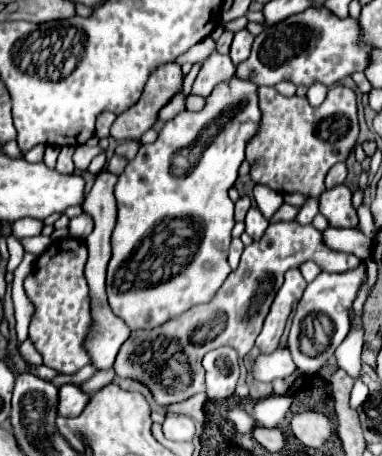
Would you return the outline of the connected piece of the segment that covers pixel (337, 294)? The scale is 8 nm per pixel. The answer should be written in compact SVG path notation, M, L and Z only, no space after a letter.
M360 261L358 267L346 273L320 273L312 283L308 283L298 311L294 315L290 335L288 335L288 349L292 353L292 359L296 367L304 375L312 375L318 371L318 367L334 355L336 347L342 343L350 329L350 309L356 301L356 295L362 287L362 281L366 279L366 263Z

